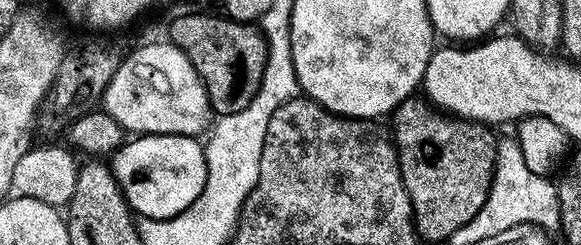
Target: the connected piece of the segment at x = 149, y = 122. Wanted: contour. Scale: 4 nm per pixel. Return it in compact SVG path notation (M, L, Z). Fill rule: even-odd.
M163 43L142 44L125 55L104 91L103 111L128 134L199 137L214 116L204 83L182 50Z

